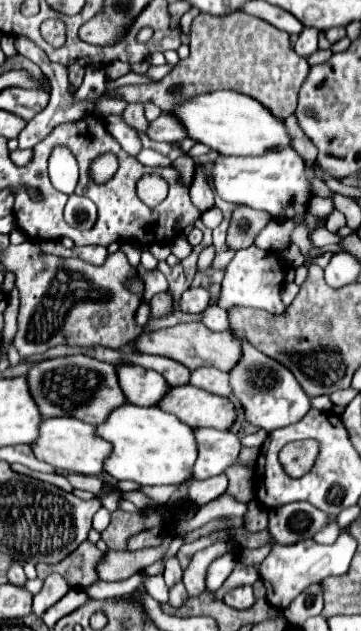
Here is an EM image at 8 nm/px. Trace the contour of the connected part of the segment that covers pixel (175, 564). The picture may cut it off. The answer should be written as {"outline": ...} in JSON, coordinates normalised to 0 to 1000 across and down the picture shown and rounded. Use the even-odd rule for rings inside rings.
{"outline":[[[474,881],[468,887],[463,887],[463,894],[457,894],[457,922],[463,922],[463,929],[479,929],[485,922],[496,922],[501,919],[501,897],[496,897],[496,887],[490,887],[490,881]]]}

